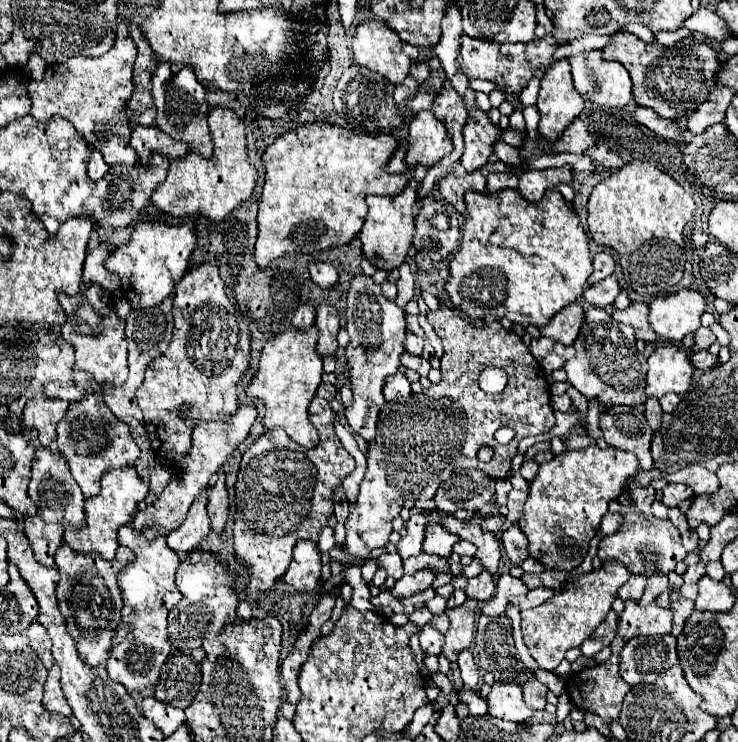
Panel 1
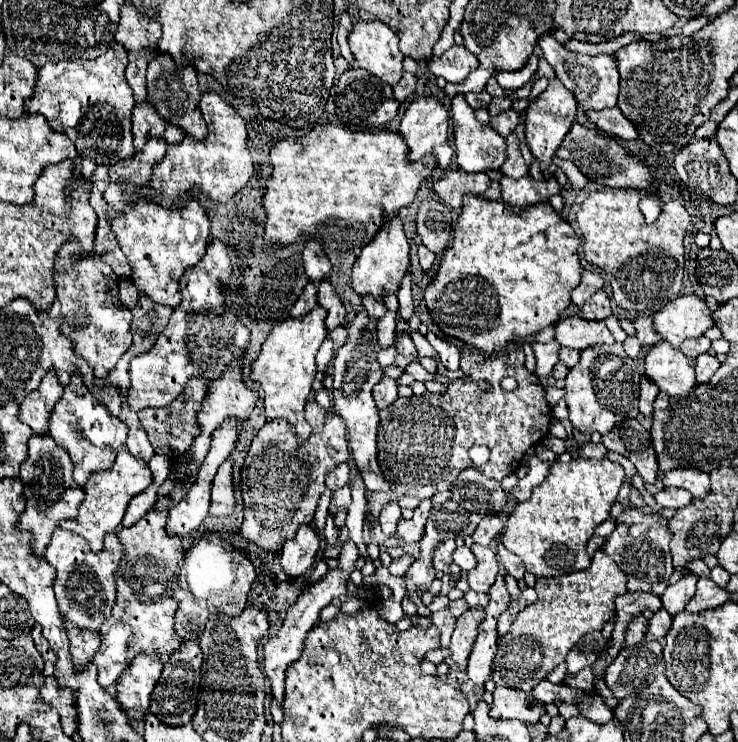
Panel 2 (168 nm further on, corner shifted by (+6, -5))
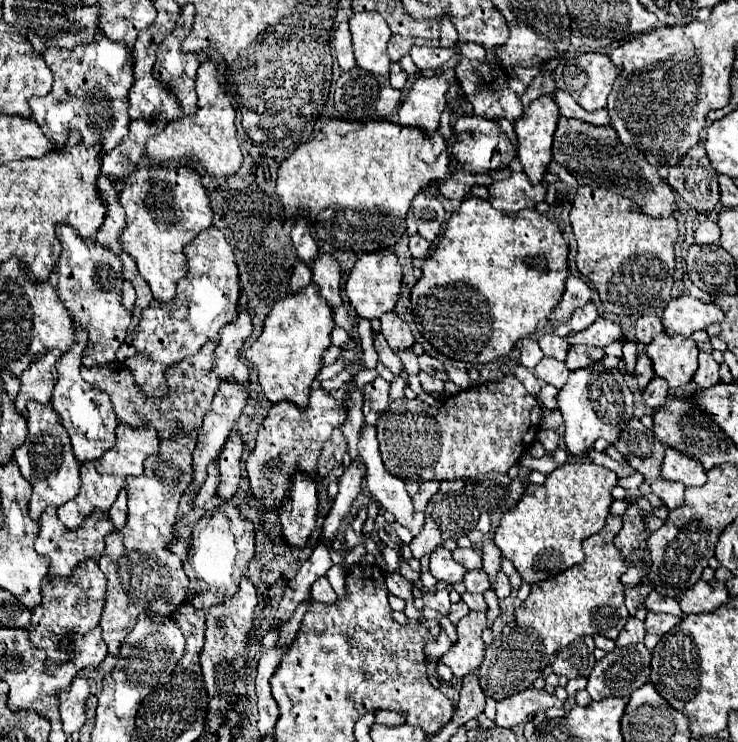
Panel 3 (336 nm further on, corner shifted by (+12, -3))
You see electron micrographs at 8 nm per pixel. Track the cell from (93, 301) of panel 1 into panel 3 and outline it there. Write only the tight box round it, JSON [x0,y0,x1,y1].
[56,224,132,368]

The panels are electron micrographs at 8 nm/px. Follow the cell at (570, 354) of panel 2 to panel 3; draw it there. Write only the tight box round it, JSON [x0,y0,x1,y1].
[566,346,604,370]

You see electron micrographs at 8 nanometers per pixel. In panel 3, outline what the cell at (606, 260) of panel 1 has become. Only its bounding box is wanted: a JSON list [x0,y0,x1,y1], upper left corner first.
[550,276,592,322]

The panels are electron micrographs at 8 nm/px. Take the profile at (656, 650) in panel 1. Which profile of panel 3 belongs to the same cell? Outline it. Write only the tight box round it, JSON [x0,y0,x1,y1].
[588,642,652,700]

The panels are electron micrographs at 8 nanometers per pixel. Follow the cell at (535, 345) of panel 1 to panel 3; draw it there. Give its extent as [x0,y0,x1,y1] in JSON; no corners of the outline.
[538,334,568,362]

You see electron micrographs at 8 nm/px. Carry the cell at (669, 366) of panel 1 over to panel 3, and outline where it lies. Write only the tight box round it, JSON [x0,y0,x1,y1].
[644,332,698,388]

